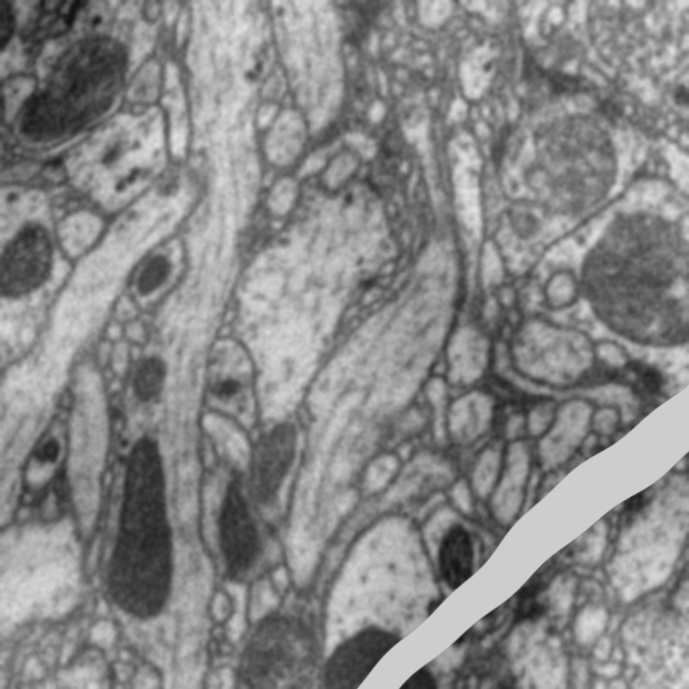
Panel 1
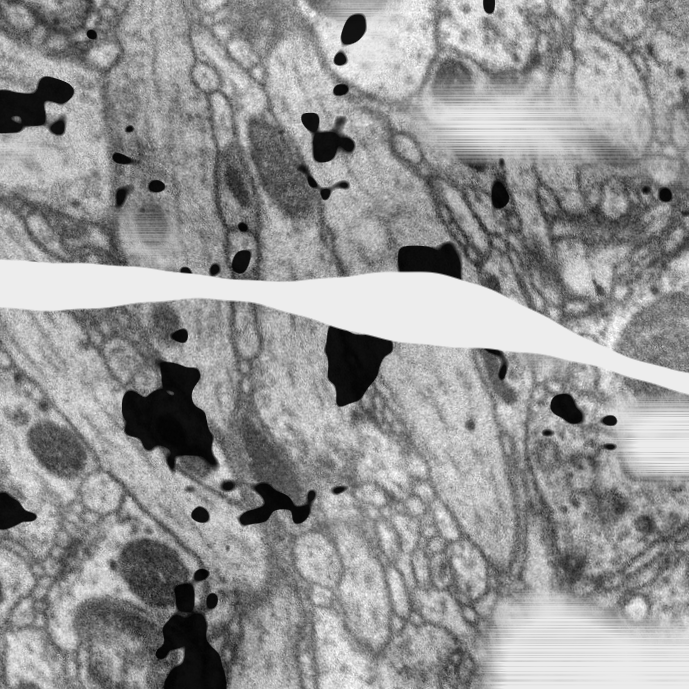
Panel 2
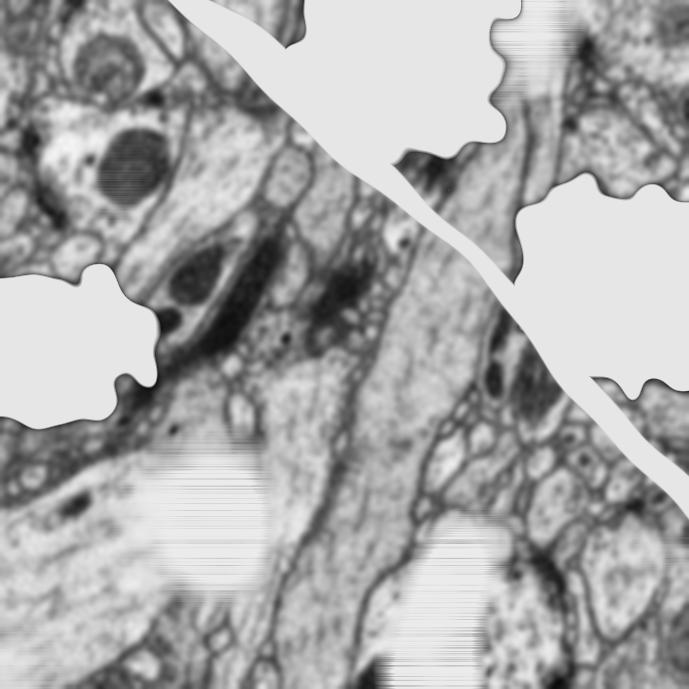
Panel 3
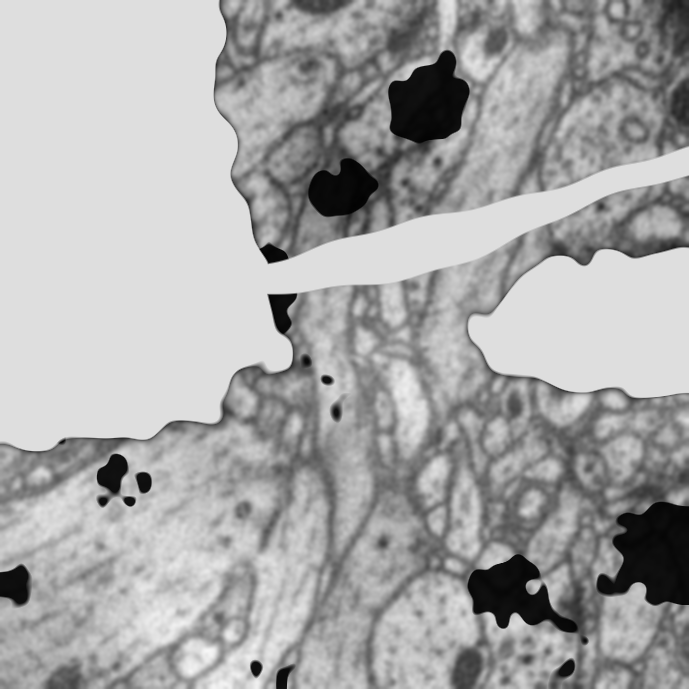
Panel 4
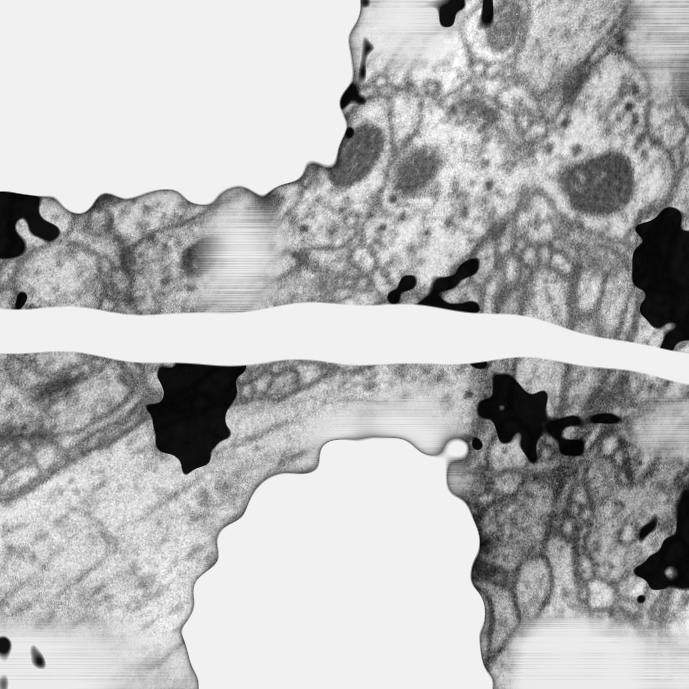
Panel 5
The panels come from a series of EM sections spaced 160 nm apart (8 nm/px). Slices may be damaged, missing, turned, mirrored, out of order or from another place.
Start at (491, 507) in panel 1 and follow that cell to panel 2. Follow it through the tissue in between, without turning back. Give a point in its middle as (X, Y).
(520, 175)

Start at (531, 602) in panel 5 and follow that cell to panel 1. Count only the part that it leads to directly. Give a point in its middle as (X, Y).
(575, 421)

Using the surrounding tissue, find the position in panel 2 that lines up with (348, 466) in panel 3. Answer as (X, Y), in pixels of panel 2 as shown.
(350, 212)

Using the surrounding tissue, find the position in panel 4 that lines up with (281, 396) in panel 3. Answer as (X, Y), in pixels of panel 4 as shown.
(293, 395)

